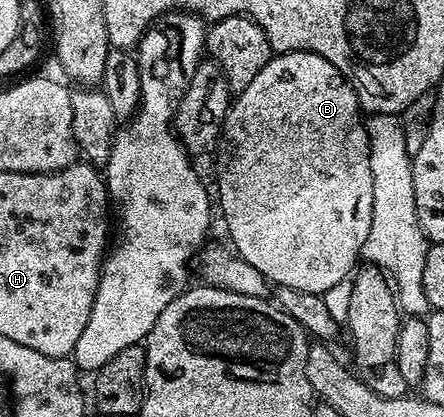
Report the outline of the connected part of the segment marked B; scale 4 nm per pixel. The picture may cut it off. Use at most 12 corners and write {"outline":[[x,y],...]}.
{"outline":[[271,55],[233,97],[229,243],[324,294],[372,226],[354,85]]}

